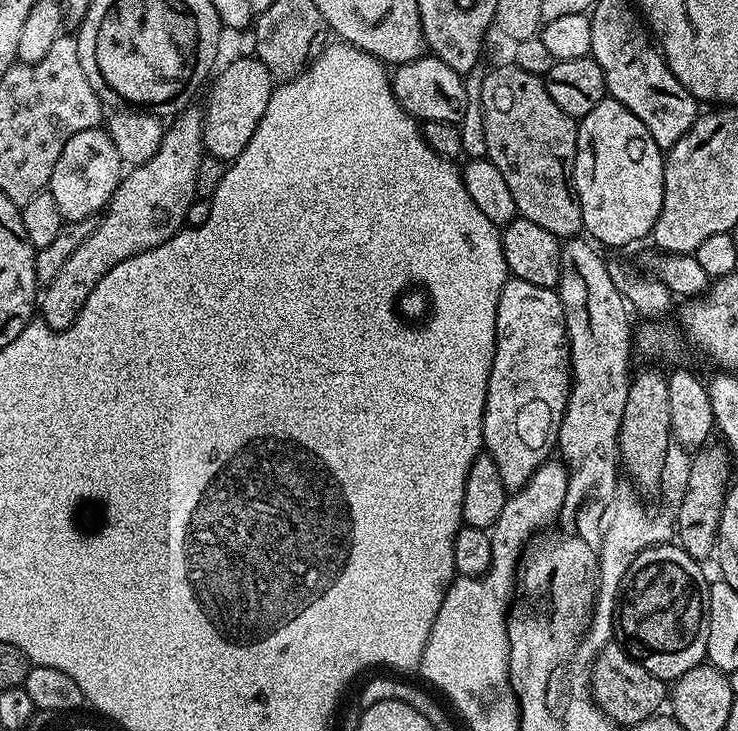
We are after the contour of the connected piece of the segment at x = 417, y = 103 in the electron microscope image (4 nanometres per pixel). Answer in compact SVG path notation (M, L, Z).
M425 54L418 57L417 60L399 65L391 73L390 83L396 101L418 122L429 120L430 122L460 124L463 116L469 115L464 76L450 70L450 66L446 66L446 62L442 62L434 55Z

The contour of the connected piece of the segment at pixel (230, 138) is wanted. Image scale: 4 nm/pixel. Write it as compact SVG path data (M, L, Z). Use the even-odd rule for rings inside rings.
M251 55L241 60L232 60L220 73L215 73L208 92L208 109L203 109L204 146L207 155L217 156L223 162L235 160L242 150L246 150L246 142L258 130L258 122L262 122L262 114L266 114L266 106L272 97L274 81L261 60Z

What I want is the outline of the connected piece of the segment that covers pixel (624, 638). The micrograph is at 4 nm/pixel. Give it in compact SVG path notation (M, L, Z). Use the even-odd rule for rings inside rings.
M669 542L666 544L656 544L653 548L644 548L634 558L634 562L630 562L628 572L624 575L624 583L620 589L618 597L618 607L614 617L614 632L618 637L619 643L625 652L632 659L637 660L646 670L650 670L650 674L654 674L659 680L665 682L674 682L682 674L686 674L686 670L694 670L694 666L705 663L708 651L706 650L706 634L710 634L710 602L708 601L708 585L709 577L704 577L701 561L695 560L690 554L686 554L686 550L680 547L679 543Z

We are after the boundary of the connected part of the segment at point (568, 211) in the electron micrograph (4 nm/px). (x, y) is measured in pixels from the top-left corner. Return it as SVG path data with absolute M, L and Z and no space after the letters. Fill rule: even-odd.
M514 62L500 64L493 72L485 71L482 82L482 102L479 111L484 112L484 148L486 159L498 166L510 194L514 197L514 206L523 219L550 230L561 241L579 237L584 232L584 223L580 213L580 202L572 185L572 167L576 161L577 121L550 98L547 83L541 77L522 70Z

